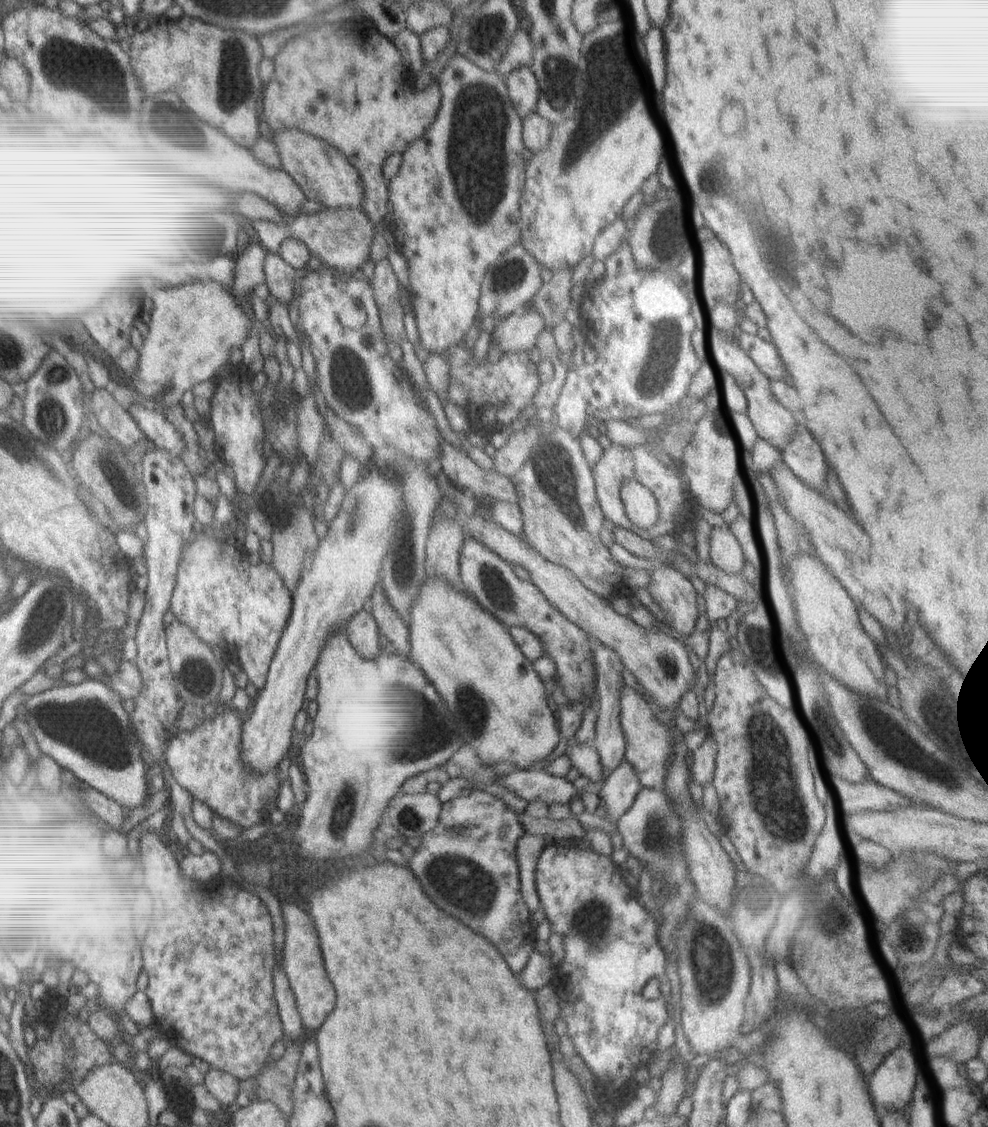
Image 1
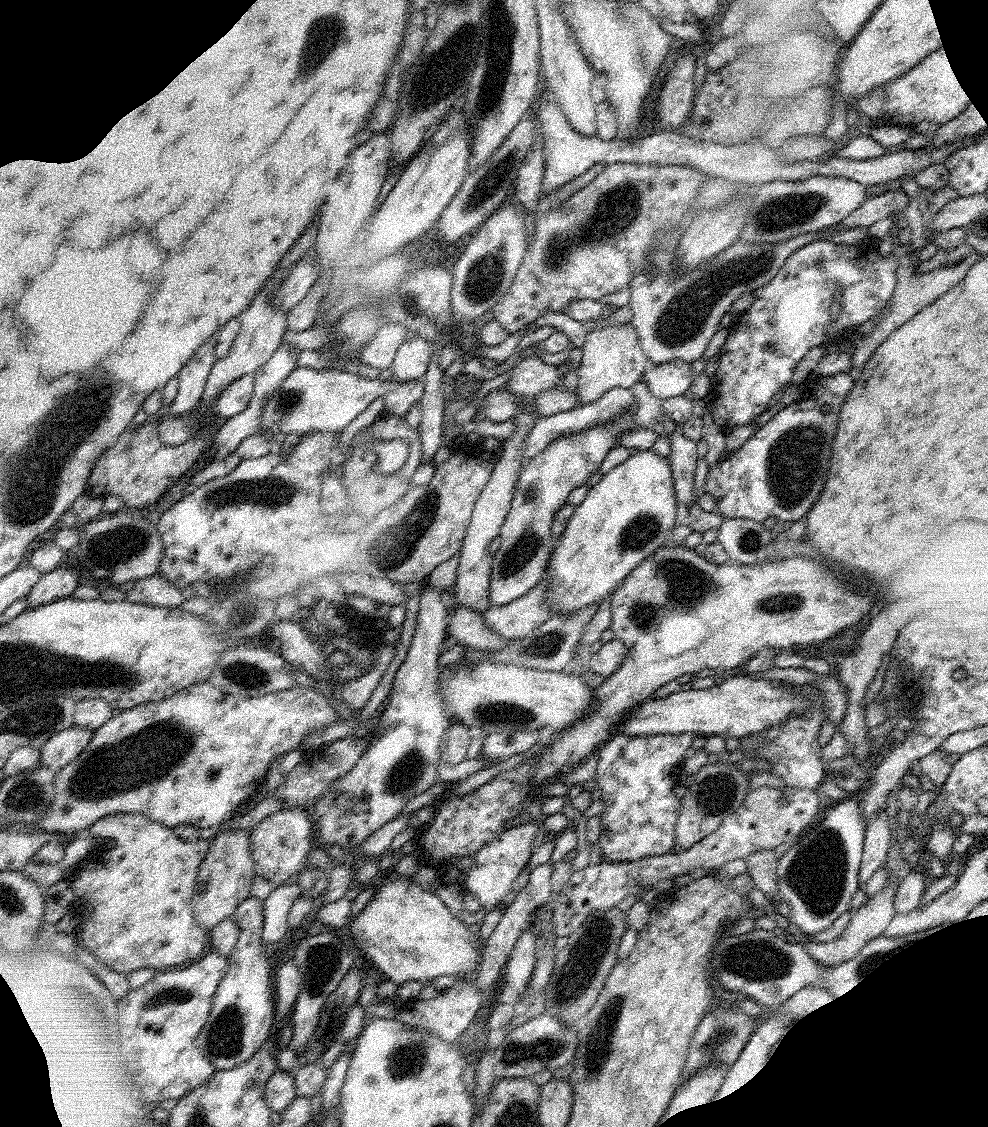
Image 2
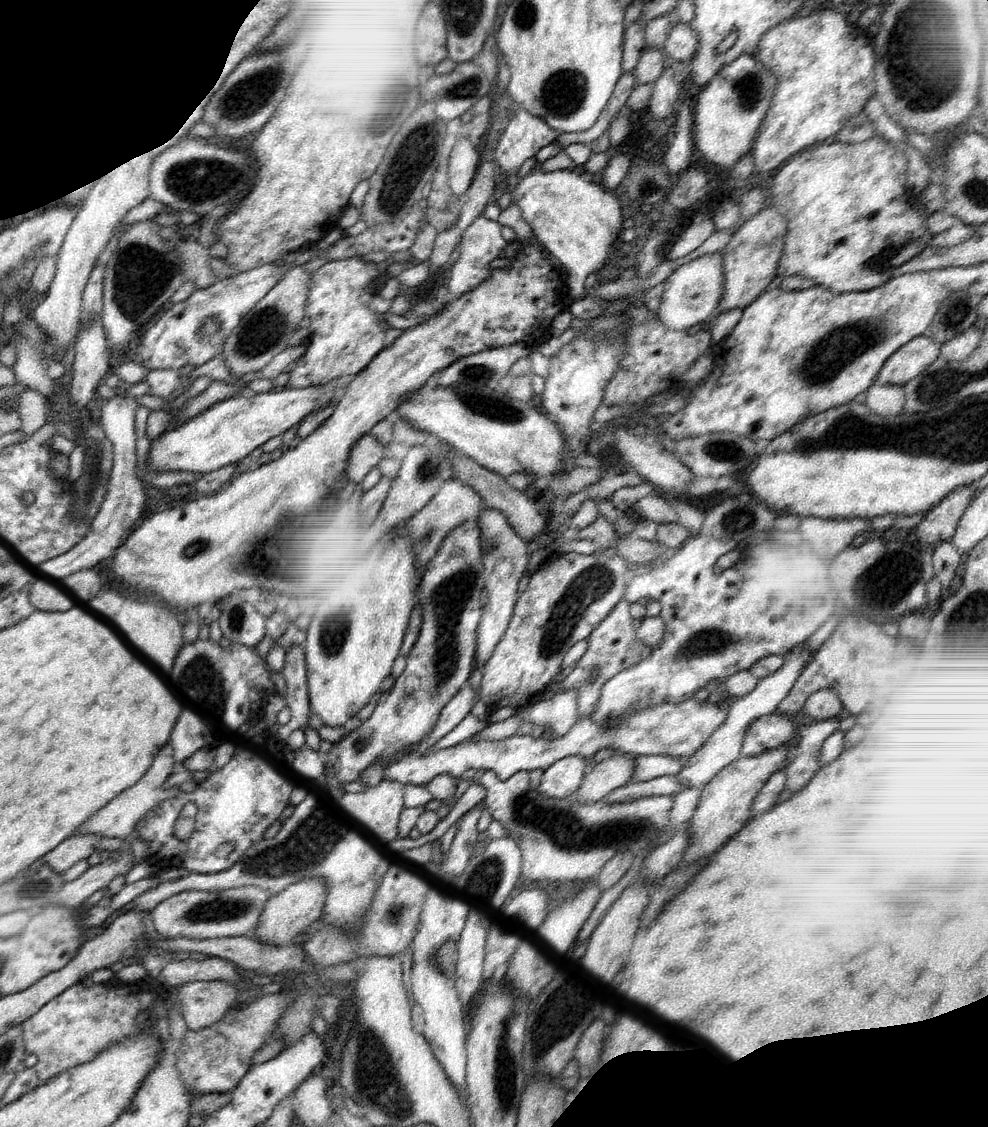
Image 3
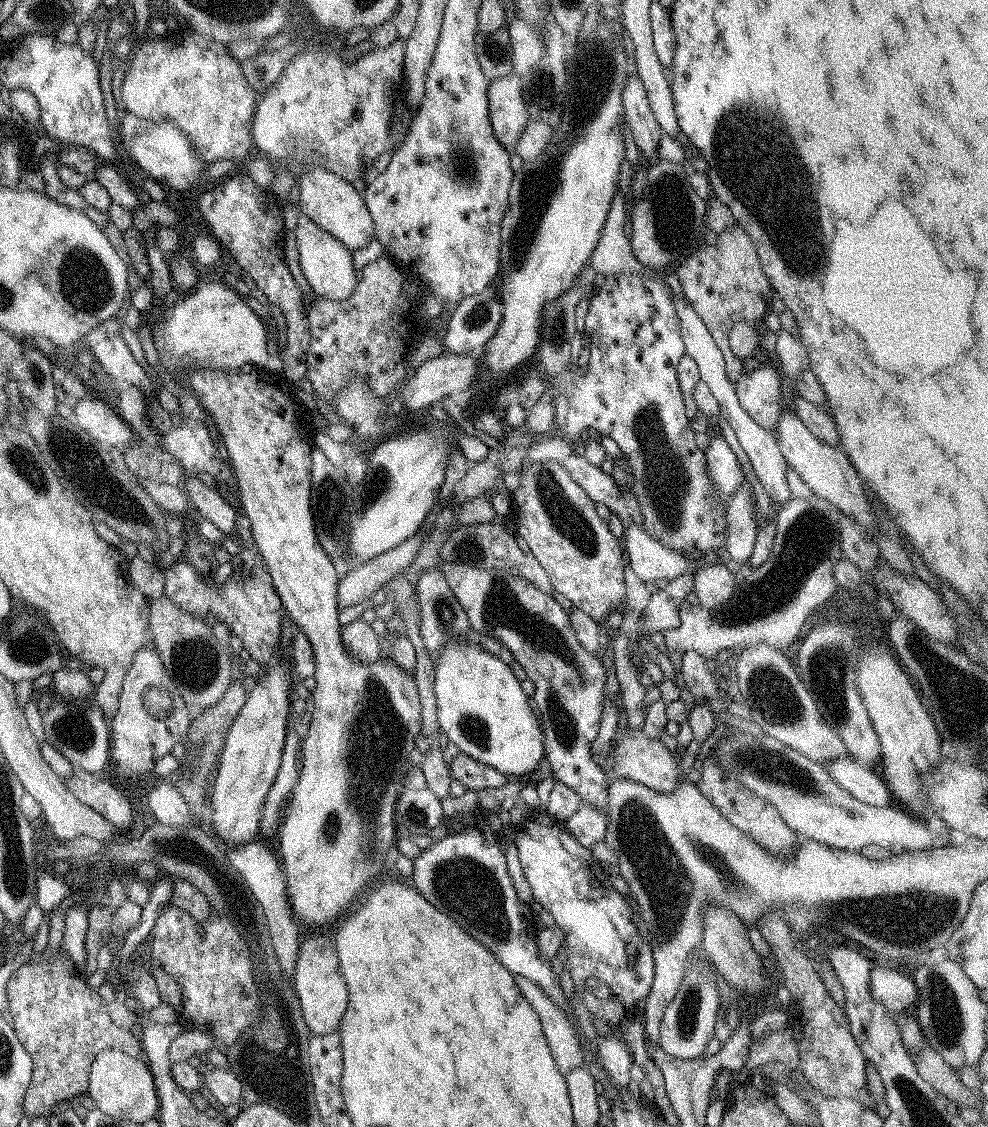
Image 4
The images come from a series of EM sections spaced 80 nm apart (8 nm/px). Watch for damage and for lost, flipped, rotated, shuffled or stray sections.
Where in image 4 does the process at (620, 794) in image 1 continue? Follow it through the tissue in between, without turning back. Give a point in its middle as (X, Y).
(589, 825)

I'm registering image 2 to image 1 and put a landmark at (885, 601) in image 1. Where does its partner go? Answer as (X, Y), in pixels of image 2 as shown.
(372, 168)

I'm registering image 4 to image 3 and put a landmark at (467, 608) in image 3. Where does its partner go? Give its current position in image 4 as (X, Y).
(513, 593)

